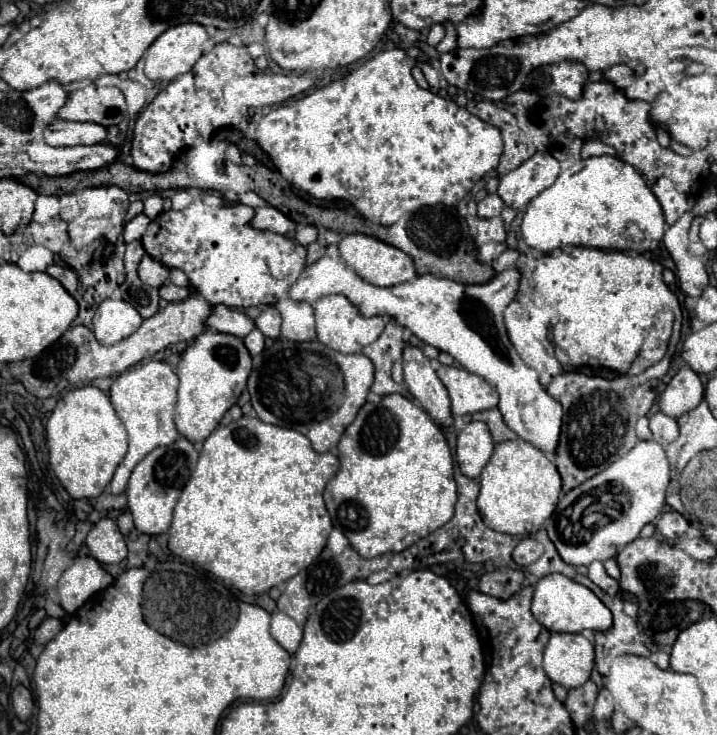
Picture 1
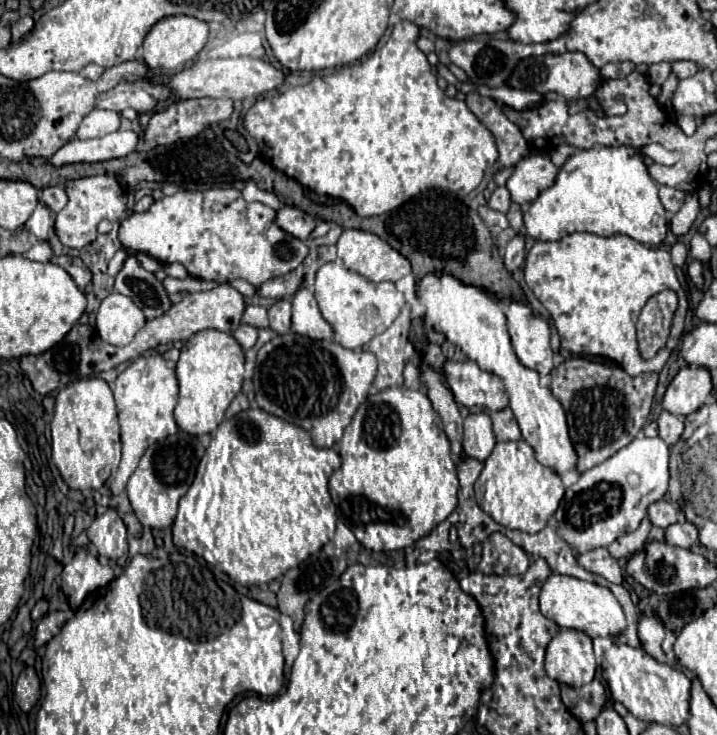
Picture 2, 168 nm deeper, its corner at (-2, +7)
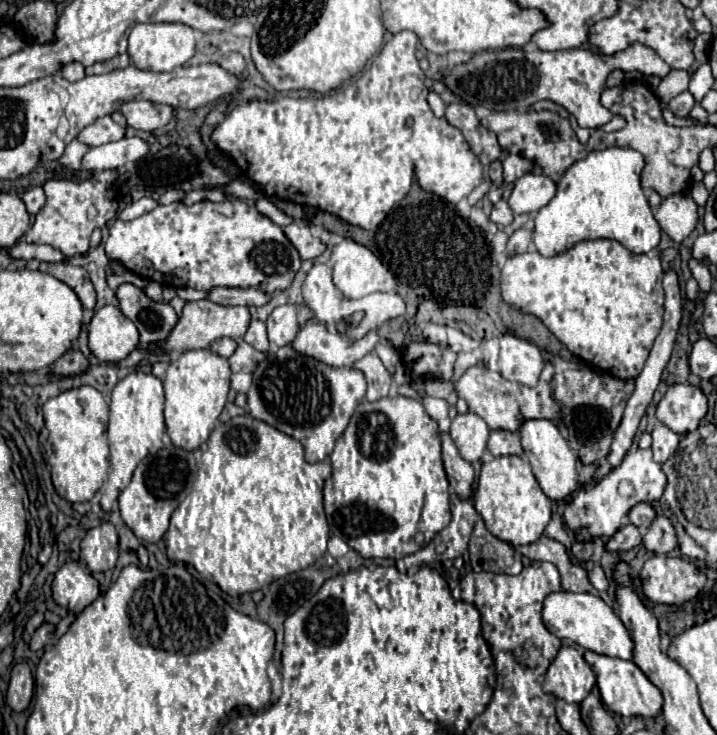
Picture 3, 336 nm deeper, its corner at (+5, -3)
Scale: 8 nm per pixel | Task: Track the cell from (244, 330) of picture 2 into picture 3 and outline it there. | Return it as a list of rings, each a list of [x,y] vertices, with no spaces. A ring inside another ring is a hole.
[[[220,338],[220,340],[214,340],[208,348],[210,348],[212,352],[220,354],[222,358],[230,358],[232,352],[236,350],[236,342],[234,342],[234,340],[228,340],[228,338]]]

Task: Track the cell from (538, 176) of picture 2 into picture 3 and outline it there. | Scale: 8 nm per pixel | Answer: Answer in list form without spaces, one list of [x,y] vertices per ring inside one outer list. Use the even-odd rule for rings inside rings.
[[[524,174],[516,180],[514,192],[508,200],[514,214],[530,214],[538,212],[546,206],[556,194],[556,184],[542,174]]]

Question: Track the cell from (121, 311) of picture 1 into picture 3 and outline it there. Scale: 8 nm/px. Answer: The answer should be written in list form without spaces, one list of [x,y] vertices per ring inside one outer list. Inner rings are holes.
[[[104,306],[88,326],[88,340],[100,362],[120,362],[138,348],[138,330],[118,306]]]

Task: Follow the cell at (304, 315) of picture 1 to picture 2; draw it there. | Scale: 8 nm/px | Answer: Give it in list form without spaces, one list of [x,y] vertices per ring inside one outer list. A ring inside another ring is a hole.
[[[301,288],[293,296],[291,306],[293,306],[291,330],[295,334],[303,334],[303,336],[309,336],[309,338],[315,338],[315,340],[323,340],[323,338],[333,336],[331,326],[323,320],[321,312],[317,308],[315,296],[307,288]]]

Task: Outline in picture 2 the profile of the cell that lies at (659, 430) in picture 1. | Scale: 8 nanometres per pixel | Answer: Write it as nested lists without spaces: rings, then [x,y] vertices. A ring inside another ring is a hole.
[[[665,410],[659,414],[657,424],[659,424],[659,438],[665,444],[675,444],[679,440],[679,436],[683,434],[683,420]]]

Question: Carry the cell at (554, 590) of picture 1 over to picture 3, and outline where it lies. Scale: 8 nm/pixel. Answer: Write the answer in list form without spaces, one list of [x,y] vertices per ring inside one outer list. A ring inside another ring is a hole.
[[[556,592],[544,600],[542,618],[546,628],[558,636],[560,640],[570,640],[584,650],[592,650],[596,654],[614,656],[622,660],[632,660],[632,636],[616,612],[594,594],[574,594],[574,592]]]

